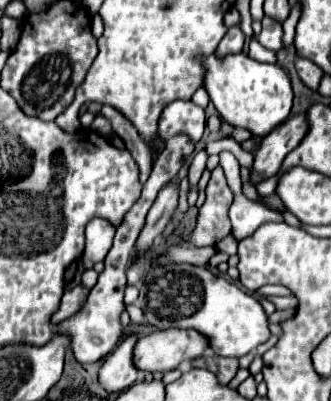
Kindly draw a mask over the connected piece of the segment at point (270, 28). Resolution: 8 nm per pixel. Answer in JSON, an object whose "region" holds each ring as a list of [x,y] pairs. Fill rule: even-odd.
{"region":[[[264,16],[262,18],[262,32],[258,34],[258,42],[264,44],[264,48],[278,52],[282,48],[282,24]]]}

